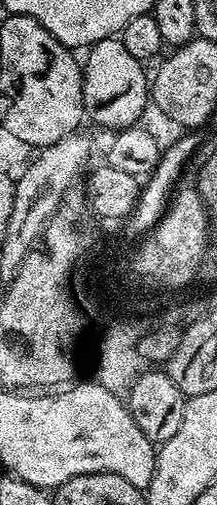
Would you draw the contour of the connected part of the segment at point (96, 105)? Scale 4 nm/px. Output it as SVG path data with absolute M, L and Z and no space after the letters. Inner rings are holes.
M120 36L95 43L85 55L81 82L86 118L108 131L120 131L138 124L145 108L148 110L151 105L151 77L148 72L145 74L143 62L130 55L127 47L123 47Z

